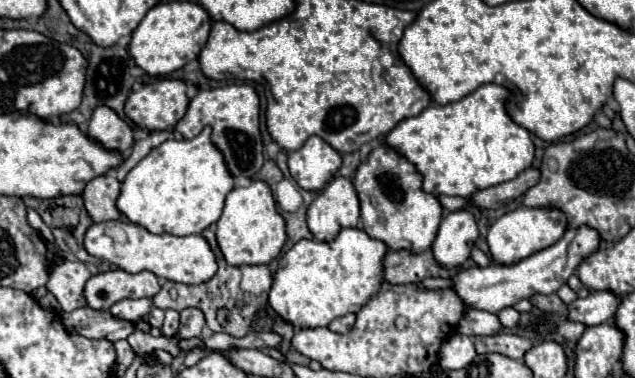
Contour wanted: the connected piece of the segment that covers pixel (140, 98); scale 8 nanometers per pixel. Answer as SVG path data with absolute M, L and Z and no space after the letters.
M161 79L131 93L125 103L125 115L139 127L165 131L175 127L175 123L185 115L187 105L185 83L177 79Z

